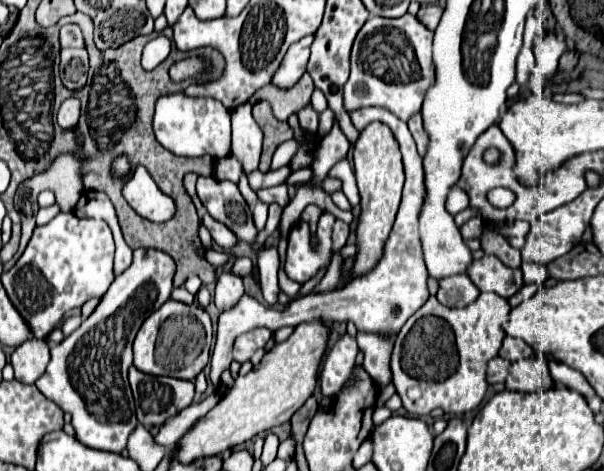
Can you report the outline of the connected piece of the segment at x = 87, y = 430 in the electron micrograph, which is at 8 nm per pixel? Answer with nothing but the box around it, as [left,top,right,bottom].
[36,248,175,452]

